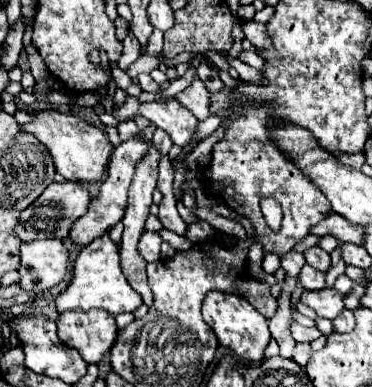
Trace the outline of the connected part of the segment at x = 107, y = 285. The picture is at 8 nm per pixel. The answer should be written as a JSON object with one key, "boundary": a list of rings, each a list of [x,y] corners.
{"boundary":[[[105,231],[101,237],[93,239],[87,247],[81,249],[77,261],[75,261],[75,271],[73,271],[73,279],[71,285],[67,287],[67,291],[63,291],[61,295],[55,297],[57,303],[57,311],[69,311],[69,309],[105,309],[113,315],[119,313],[133,313],[137,307],[143,305],[141,295],[127,283],[127,279],[121,273],[121,263],[119,263],[119,249],[117,245],[109,239],[109,233]]]}

